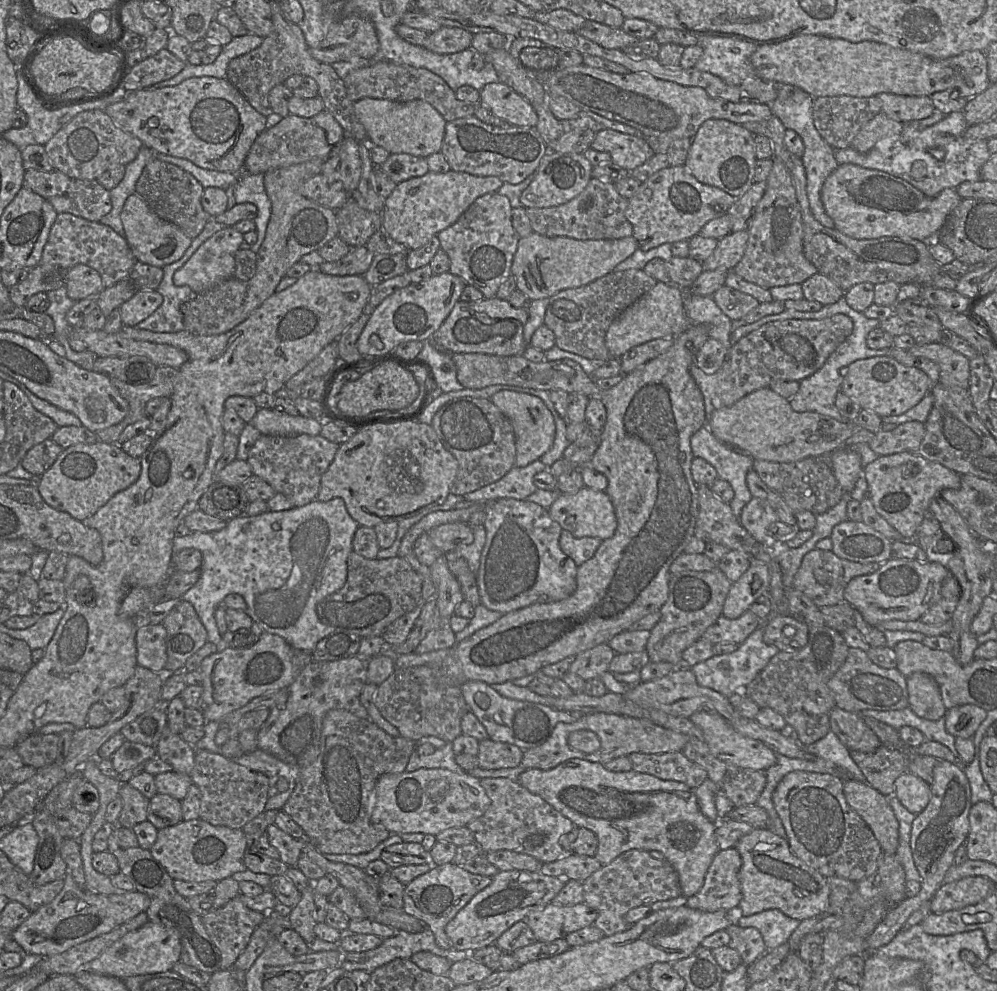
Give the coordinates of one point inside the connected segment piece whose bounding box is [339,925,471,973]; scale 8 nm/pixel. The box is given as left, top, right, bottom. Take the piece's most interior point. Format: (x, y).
(402, 945)

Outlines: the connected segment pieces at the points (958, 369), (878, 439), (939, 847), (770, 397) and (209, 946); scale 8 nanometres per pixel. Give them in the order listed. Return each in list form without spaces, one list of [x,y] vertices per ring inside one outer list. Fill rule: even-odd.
[[[939,343],[915,344],[907,350],[917,357],[928,358],[939,366],[939,383],[945,387],[969,388],[970,362],[957,351]]]
[[[908,421],[890,431],[879,431],[869,443],[878,456],[916,450],[925,436],[924,423]]]
[[[938,760],[933,769],[933,783],[930,785],[931,798],[927,807],[916,815],[911,831],[911,851],[914,864],[921,876],[917,895],[905,898],[891,907],[875,930],[866,938],[866,952],[872,953],[888,944],[903,928],[905,922],[919,907],[930,901],[943,884],[944,877],[953,865],[957,849],[963,845],[969,834],[969,811],[971,789],[963,769],[946,760]]]
[[[770,388],[755,390],[727,408],[714,410],[705,426],[720,442],[748,454],[754,460],[779,463],[796,462],[809,457],[829,456],[835,450],[843,447],[848,438],[863,429],[854,421],[840,422],[817,412],[796,412],[790,406],[789,400]]]
[[[109,827],[107,851],[113,854],[119,864],[120,873],[129,877],[135,890],[150,898],[150,905],[145,911],[148,920],[172,931],[180,942],[180,961],[208,974],[220,969],[220,952],[208,935],[202,918],[190,907],[187,899],[174,888],[174,880],[164,867],[151,855],[149,850],[140,847],[123,849],[118,845],[115,827]]]

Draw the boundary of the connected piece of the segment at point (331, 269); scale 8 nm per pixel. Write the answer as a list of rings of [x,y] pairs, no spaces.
[[[366,246],[351,247],[349,253],[346,256],[344,256],[342,259],[338,261],[334,261],[334,262],[325,261],[324,263],[320,264],[318,267],[313,268],[313,269],[318,269],[322,273],[333,275],[333,276],[350,276],[350,275],[363,276],[366,273],[366,271],[369,269],[374,256],[375,254],[372,251],[370,251]]]

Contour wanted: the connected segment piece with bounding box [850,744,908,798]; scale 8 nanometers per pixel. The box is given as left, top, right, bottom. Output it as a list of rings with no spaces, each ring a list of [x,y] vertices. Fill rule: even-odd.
[[[881,744],[873,753],[850,751],[851,758],[866,778],[866,783],[886,797],[894,795],[894,782],[908,772],[908,757]]]

